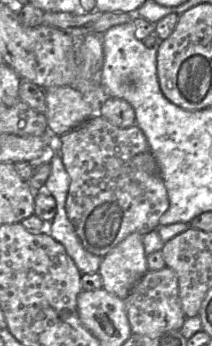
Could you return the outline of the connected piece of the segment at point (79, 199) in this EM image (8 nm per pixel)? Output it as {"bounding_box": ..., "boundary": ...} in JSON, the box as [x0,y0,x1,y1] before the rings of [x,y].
{"bounding_box":[57,113,169,257],"boundary":[[[95,113],[77,128],[57,138],[57,152],[69,175],[66,214],[86,251],[104,257],[129,234],[145,235],[157,230],[160,218],[169,208],[169,197],[147,138],[136,124],[121,129]]]}

